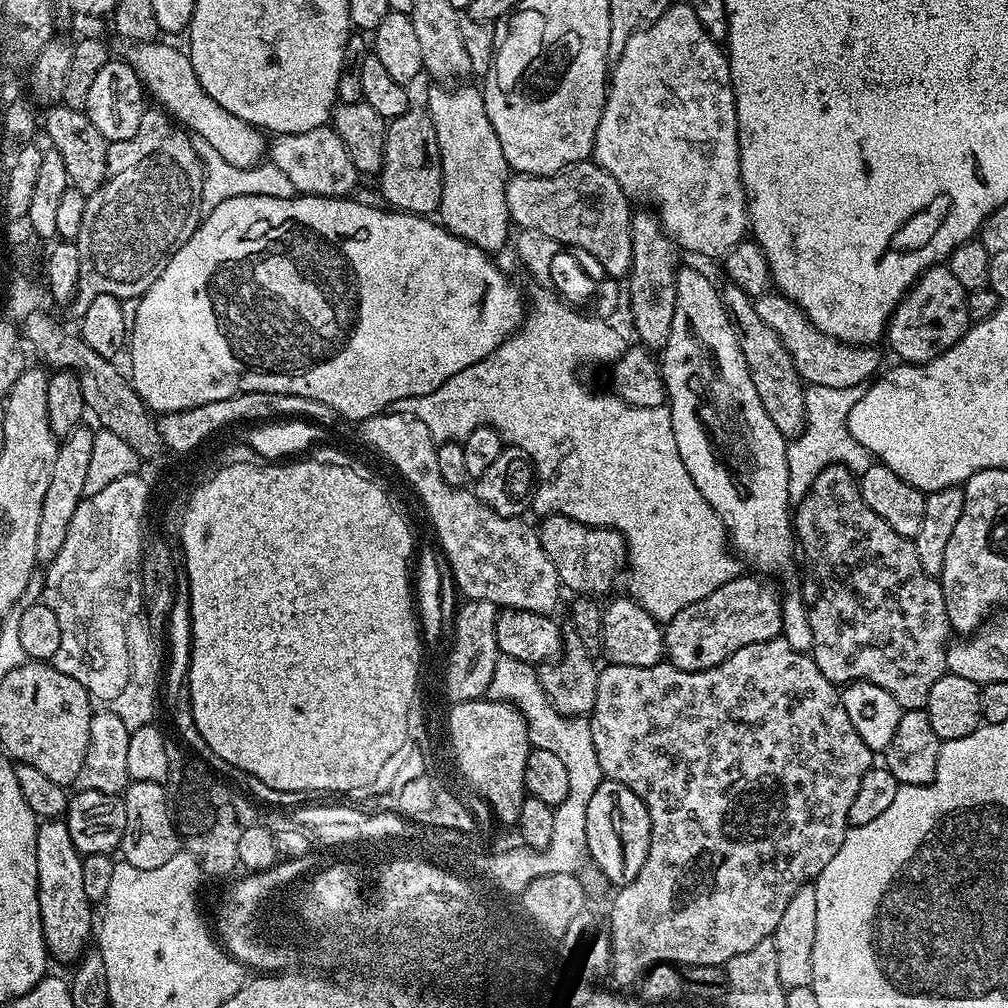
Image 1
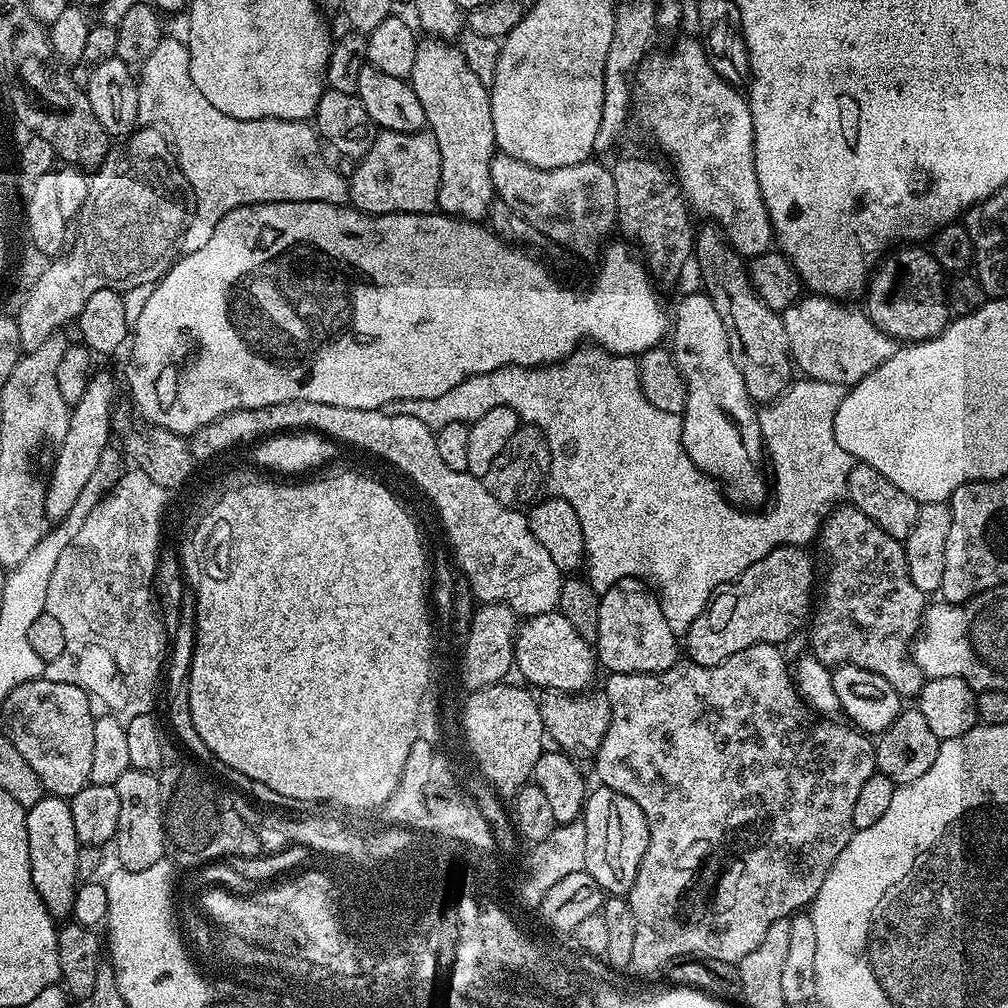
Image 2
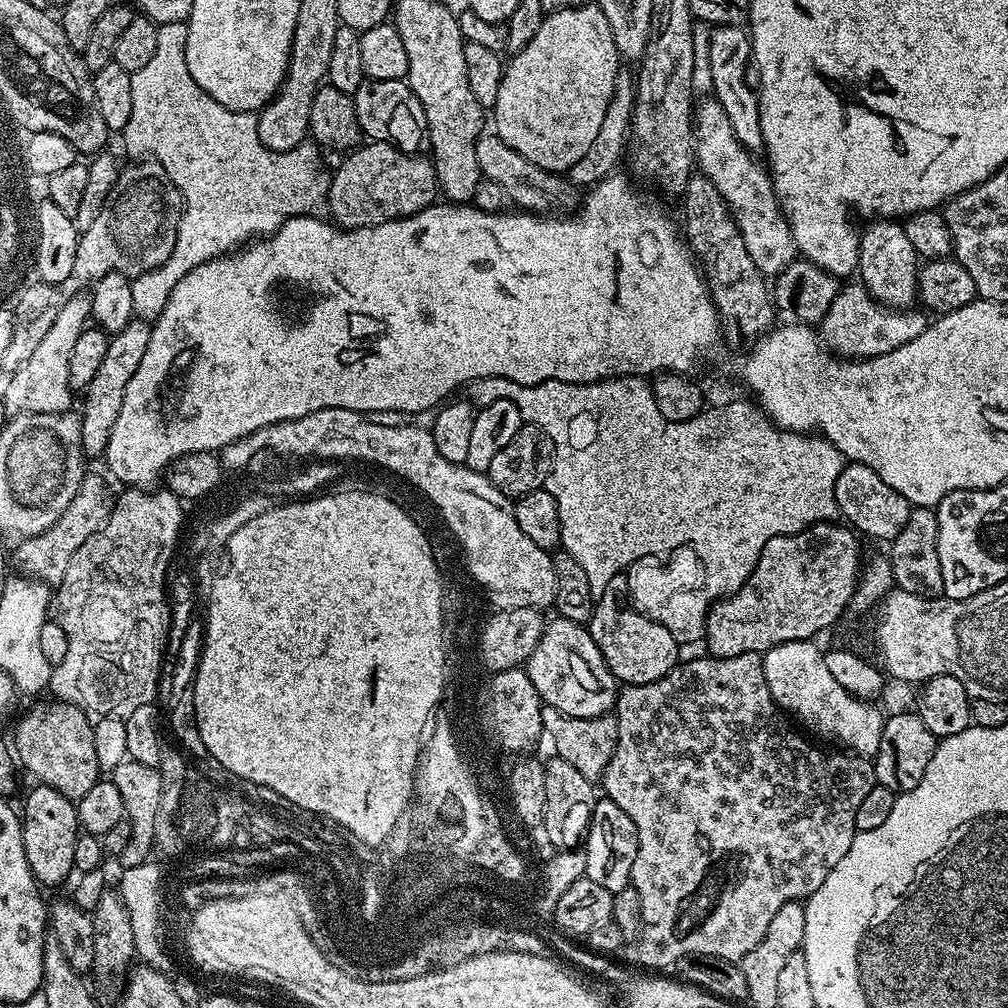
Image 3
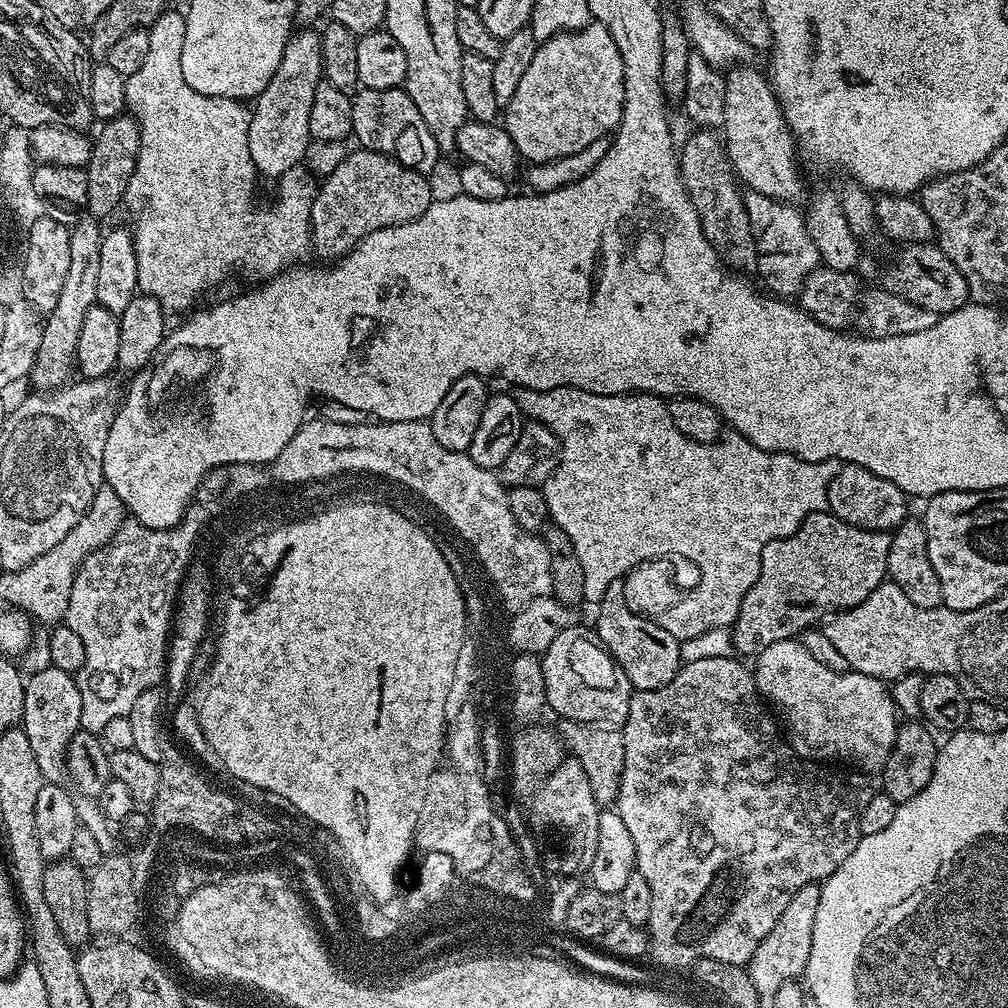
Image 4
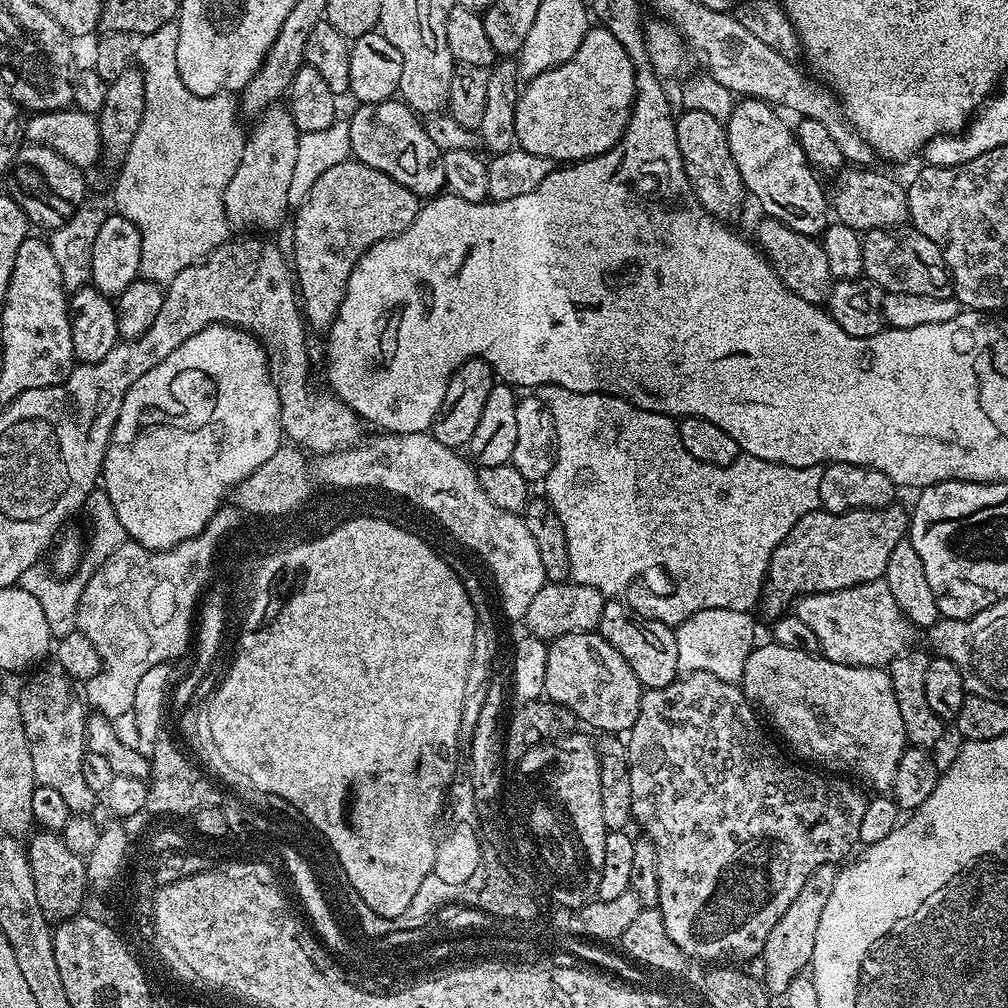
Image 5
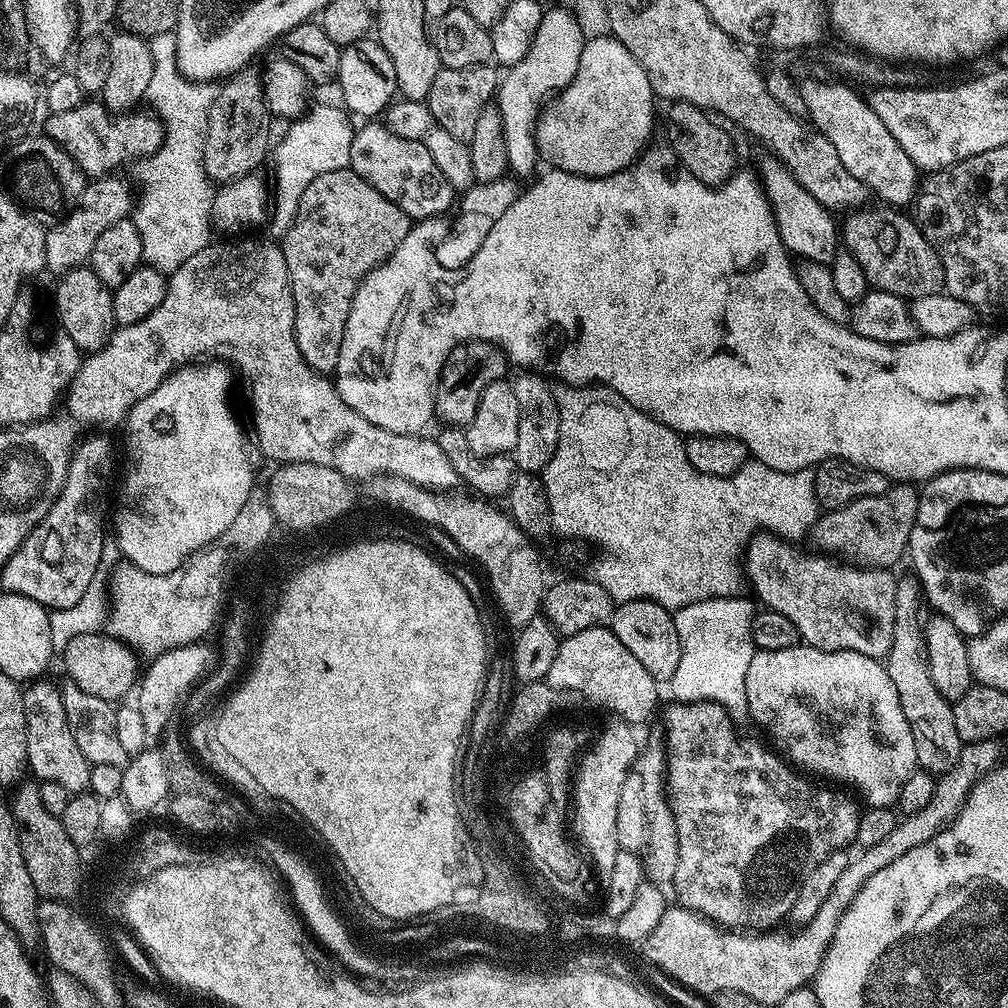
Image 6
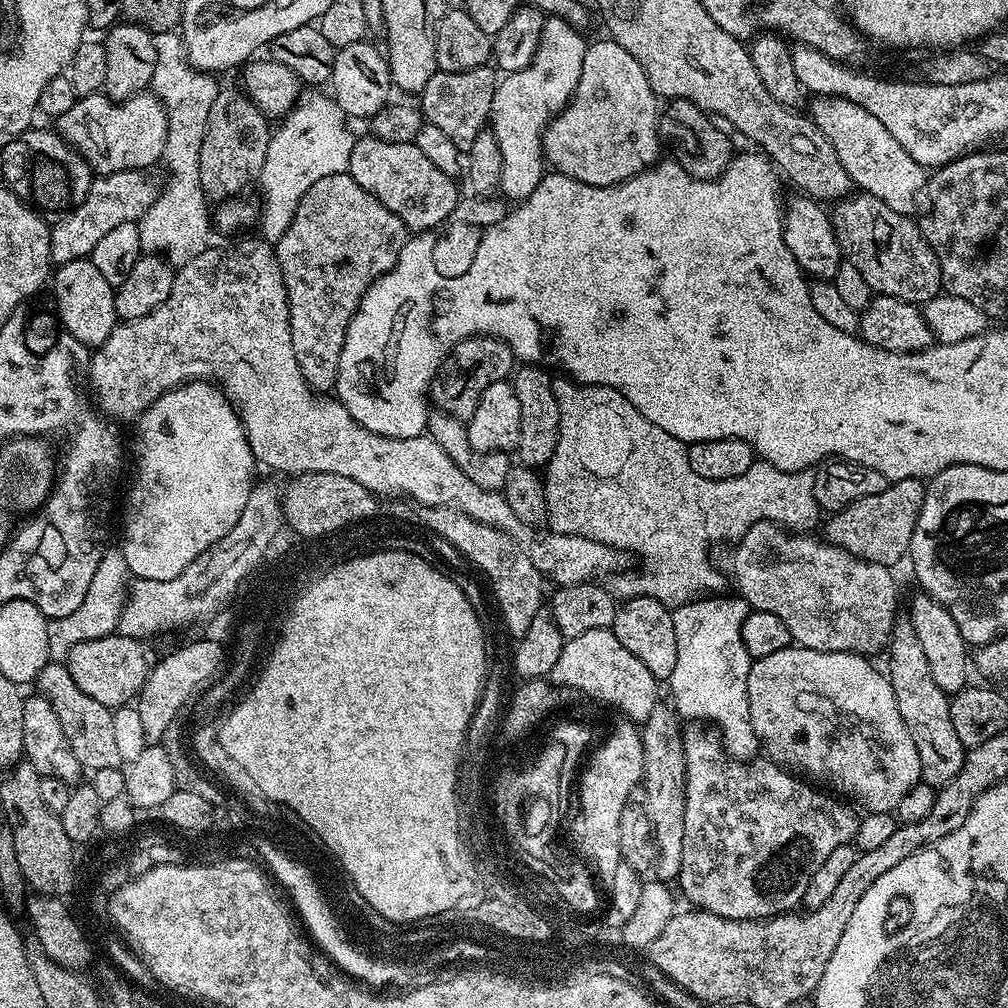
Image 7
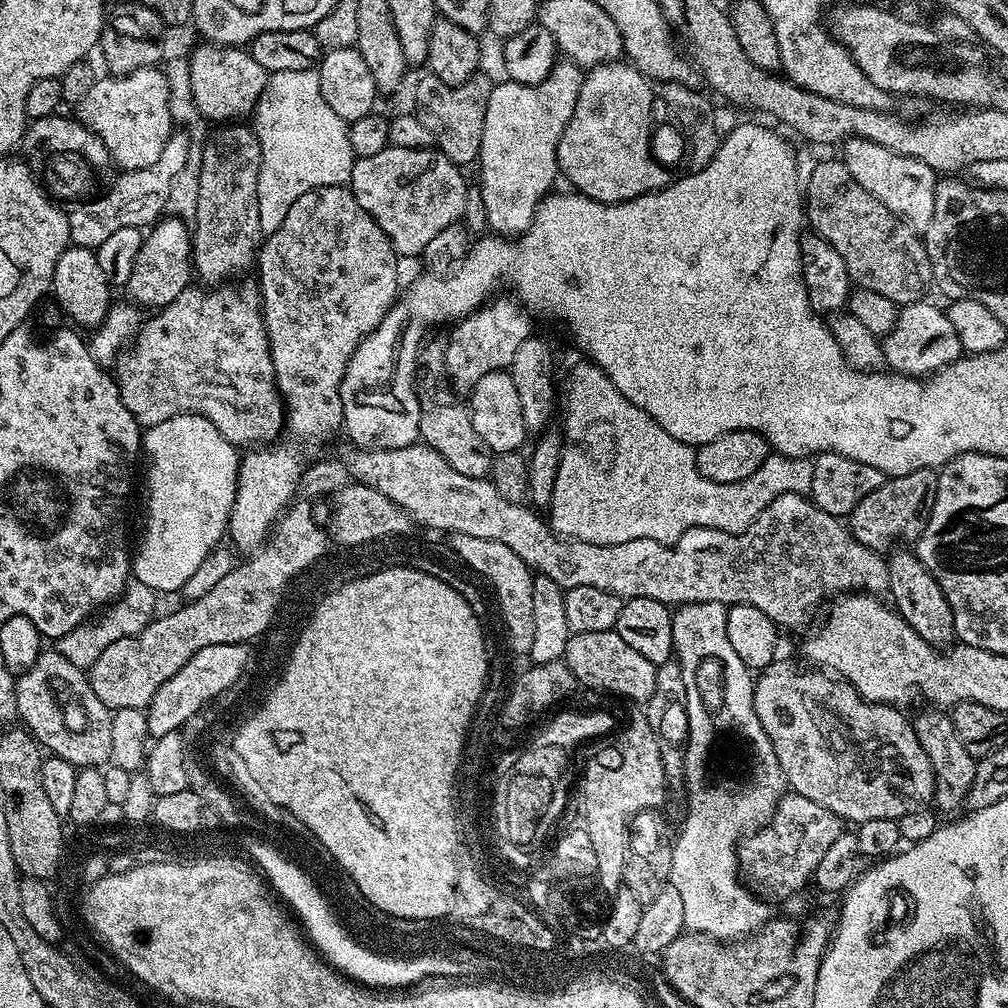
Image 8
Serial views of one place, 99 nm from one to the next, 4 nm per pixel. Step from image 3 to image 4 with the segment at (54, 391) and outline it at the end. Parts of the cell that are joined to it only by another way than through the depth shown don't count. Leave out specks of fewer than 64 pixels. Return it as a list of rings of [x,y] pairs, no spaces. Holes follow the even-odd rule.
[[[84,214],[80,221],[70,228],[70,266],[66,269],[66,279],[62,282],[62,294],[54,310],[43,321],[44,333],[36,351],[36,361],[32,366],[30,381],[33,389],[51,390],[62,388],[69,383],[71,372],[74,372],[74,357],[78,346],[78,333],[82,330],[82,321],[86,319],[86,310],[97,304],[98,294],[98,250],[102,250],[104,232],[101,221]]]

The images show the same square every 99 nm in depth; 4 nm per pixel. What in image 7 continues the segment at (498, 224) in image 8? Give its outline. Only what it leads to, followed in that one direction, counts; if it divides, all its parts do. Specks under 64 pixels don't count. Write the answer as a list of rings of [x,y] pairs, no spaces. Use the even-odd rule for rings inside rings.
[[[557,16],[545,19],[542,26],[542,38],[538,42],[538,50],[534,54],[532,64],[517,72],[509,72],[497,83],[492,115],[490,117],[490,131],[496,136],[498,150],[502,154],[502,168],[500,174],[499,191],[509,201],[519,202],[530,194],[534,194],[534,186],[546,174],[544,158],[544,132],[548,124],[568,105],[574,90],[578,86],[578,78],[582,78],[582,62],[586,58],[589,41],[583,40],[581,31]]]

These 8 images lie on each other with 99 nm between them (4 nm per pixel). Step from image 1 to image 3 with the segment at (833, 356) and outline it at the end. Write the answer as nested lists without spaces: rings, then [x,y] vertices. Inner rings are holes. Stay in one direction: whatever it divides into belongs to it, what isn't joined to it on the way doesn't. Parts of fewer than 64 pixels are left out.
[[[859,282],[845,283],[830,302],[830,310],[820,319],[818,335],[829,352],[849,360],[869,360],[878,354],[890,354],[906,342],[914,342],[918,334],[927,330],[930,320],[917,310],[887,308],[873,298]]]

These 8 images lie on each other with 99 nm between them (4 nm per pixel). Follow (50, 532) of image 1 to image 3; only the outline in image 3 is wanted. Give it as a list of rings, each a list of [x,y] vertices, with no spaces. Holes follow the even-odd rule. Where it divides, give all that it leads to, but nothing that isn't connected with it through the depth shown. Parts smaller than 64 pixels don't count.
[[[139,318],[126,326],[126,330],[115,333],[106,346],[106,355],[98,365],[94,378],[90,378],[87,388],[83,389],[84,412],[79,413],[82,430],[82,446],[85,457],[103,457],[106,446],[110,442],[110,430],[114,430],[114,422],[118,422],[118,413],[122,410],[122,398],[126,398],[126,385],[134,378],[134,370],[138,370],[138,362],[142,362],[142,354],[150,342],[152,326],[149,321]]]

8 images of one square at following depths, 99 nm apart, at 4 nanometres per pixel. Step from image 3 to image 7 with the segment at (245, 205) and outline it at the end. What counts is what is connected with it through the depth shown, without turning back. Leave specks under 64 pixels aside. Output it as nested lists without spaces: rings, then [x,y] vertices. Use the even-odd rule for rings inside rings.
[[[175,31],[157,32],[156,61],[154,62],[154,78],[150,88],[159,100],[163,100],[164,109],[168,115],[168,137],[164,160],[172,171],[172,177],[163,185],[160,197],[146,210],[146,214],[138,222],[140,230],[140,246],[148,254],[165,254],[168,262],[179,266],[190,262],[190,258],[198,258],[202,250],[209,247],[208,226],[210,230],[210,201],[202,190],[200,177],[200,155],[202,154],[202,138],[206,134],[206,118],[210,118],[210,106],[214,106],[214,98],[218,91],[217,77],[210,72],[203,72],[201,68],[188,61],[188,51],[184,48],[183,39]]]

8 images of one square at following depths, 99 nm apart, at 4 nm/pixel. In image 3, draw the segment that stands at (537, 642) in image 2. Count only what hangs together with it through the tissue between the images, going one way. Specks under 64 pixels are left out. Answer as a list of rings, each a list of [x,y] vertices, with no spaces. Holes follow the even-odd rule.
[[[563,618],[549,619],[544,626],[534,654],[530,654],[526,671],[534,690],[547,707],[574,718],[594,718],[611,713],[616,707],[618,681],[606,666],[598,646],[587,627]]]

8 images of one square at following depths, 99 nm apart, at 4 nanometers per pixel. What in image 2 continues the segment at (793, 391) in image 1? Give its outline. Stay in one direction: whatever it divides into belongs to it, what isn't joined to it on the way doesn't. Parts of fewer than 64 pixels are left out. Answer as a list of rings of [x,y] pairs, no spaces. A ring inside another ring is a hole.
[[[704,226],[694,236],[694,264],[700,267],[700,280],[703,291],[714,302],[714,310],[718,310],[718,318],[726,326],[726,338],[730,342],[730,354],[742,374],[742,382],[746,382],[748,397],[757,405],[767,406],[773,400],[777,400],[782,393],[788,391],[789,384],[793,383],[794,365],[792,353],[788,351],[788,339],[786,338],[786,326],[781,313],[770,310],[766,302],[752,289],[752,279],[748,277],[745,257],[734,251],[731,244],[724,238],[723,232],[715,226]]]

